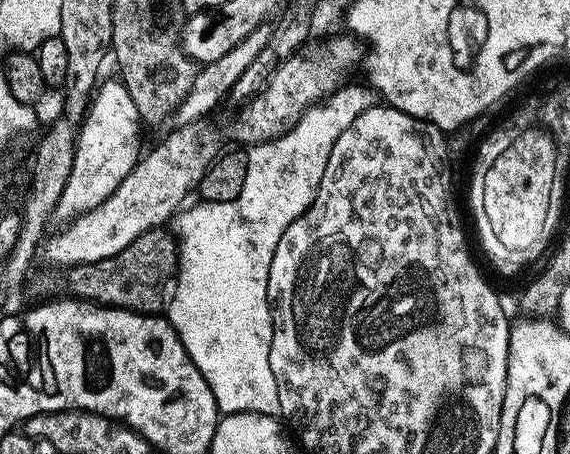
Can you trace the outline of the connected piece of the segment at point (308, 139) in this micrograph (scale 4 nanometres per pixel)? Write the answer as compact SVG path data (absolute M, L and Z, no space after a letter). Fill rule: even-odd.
M340 87L323 103L309 106L297 125L286 131L286 135L251 146L246 187L242 187L242 195L238 195L238 199L230 203L201 200L200 205L189 204L183 211L177 212L170 222L180 247L180 272L176 275L176 290L168 304L166 316L182 347L186 347L192 362L198 371L202 371L210 391L214 391L216 408L221 414L260 413L263 417L273 418L279 414L278 387L274 383L274 371L270 371L270 267L282 235L316 198L322 175L330 163L330 151L334 143L338 143L338 135L342 135L342 131L346 131L346 127L350 127L350 123L354 123L358 115L365 113L374 103L373 94L364 89Z

